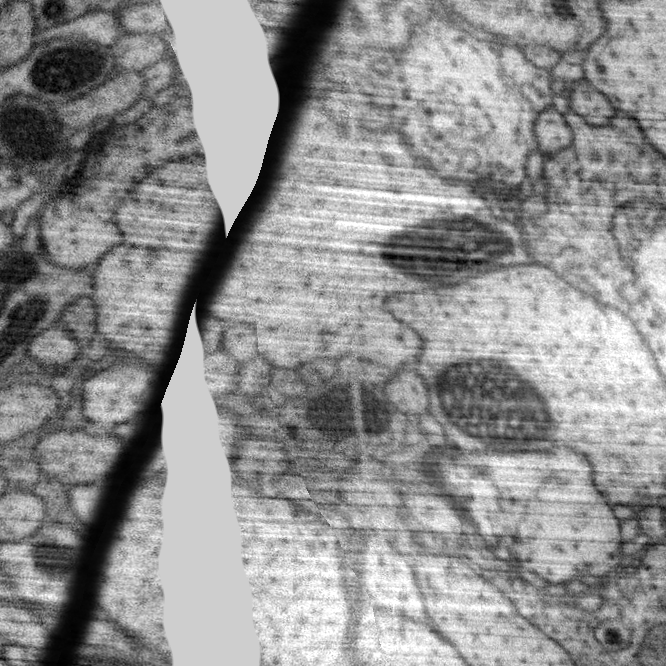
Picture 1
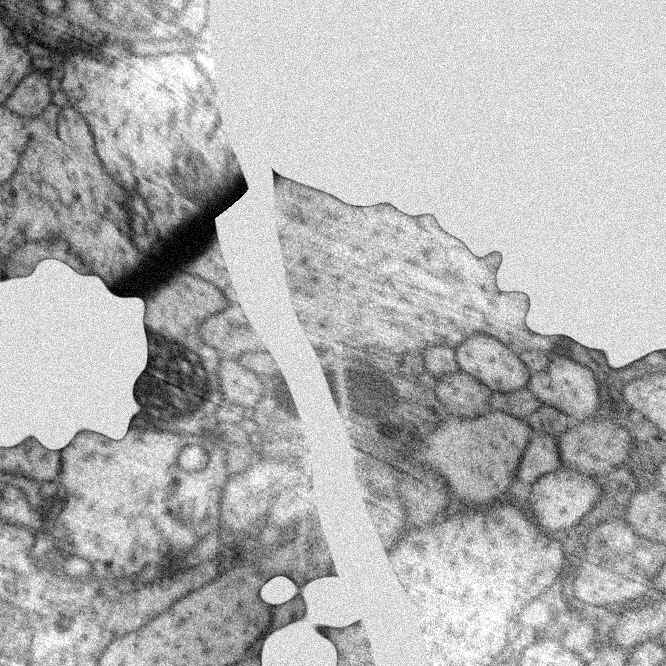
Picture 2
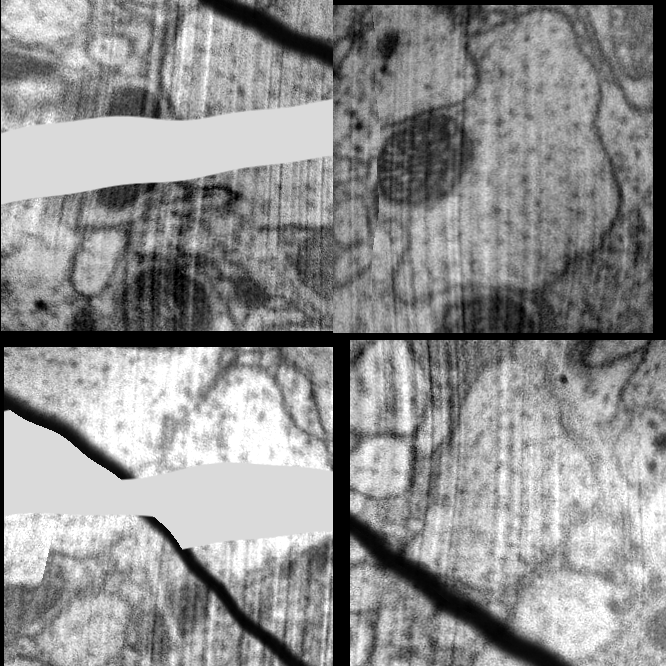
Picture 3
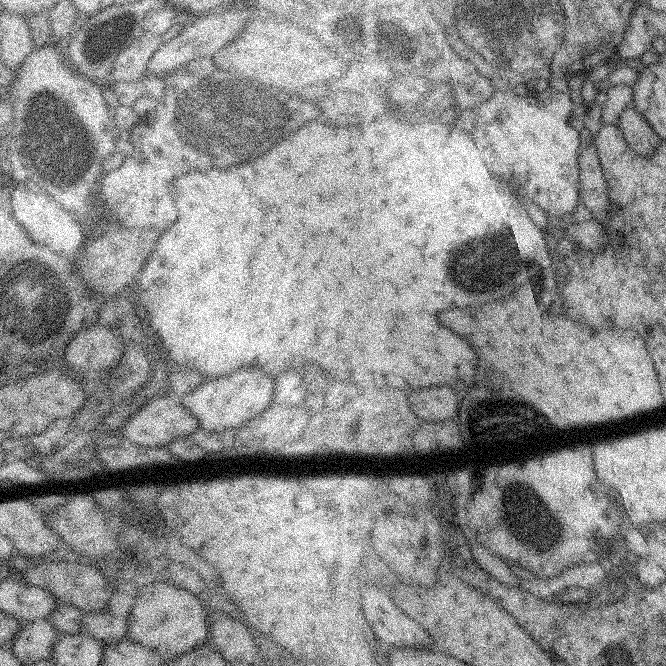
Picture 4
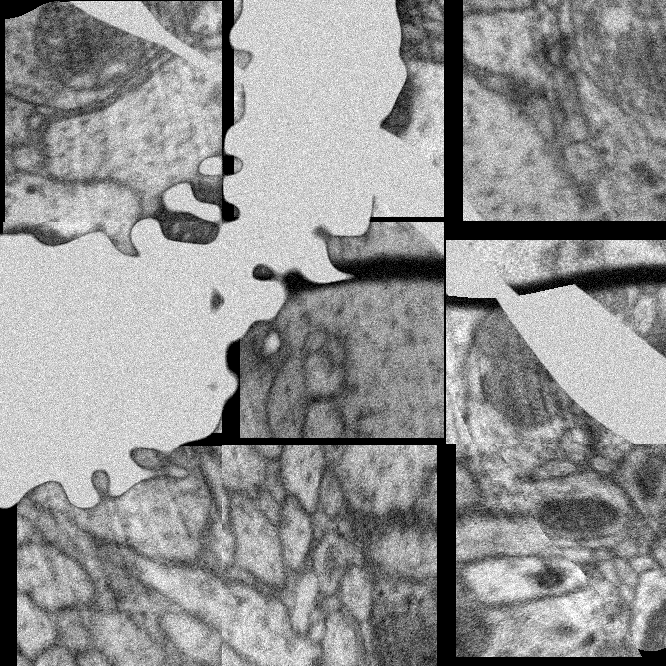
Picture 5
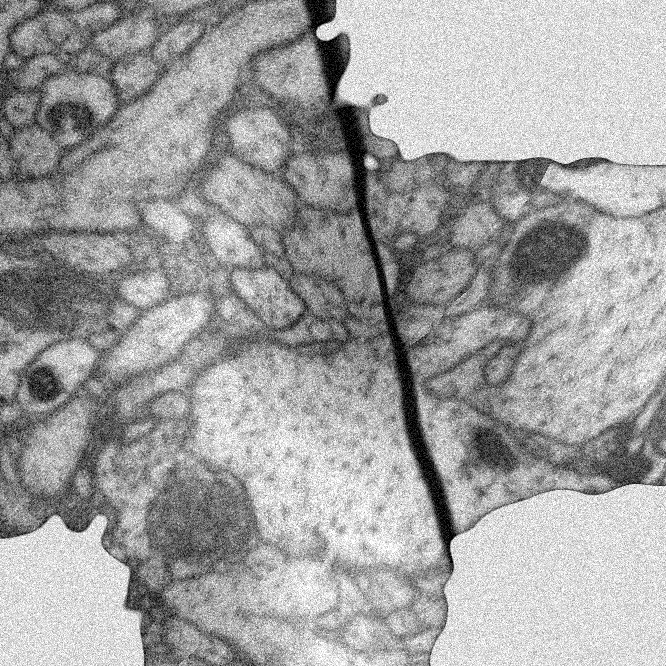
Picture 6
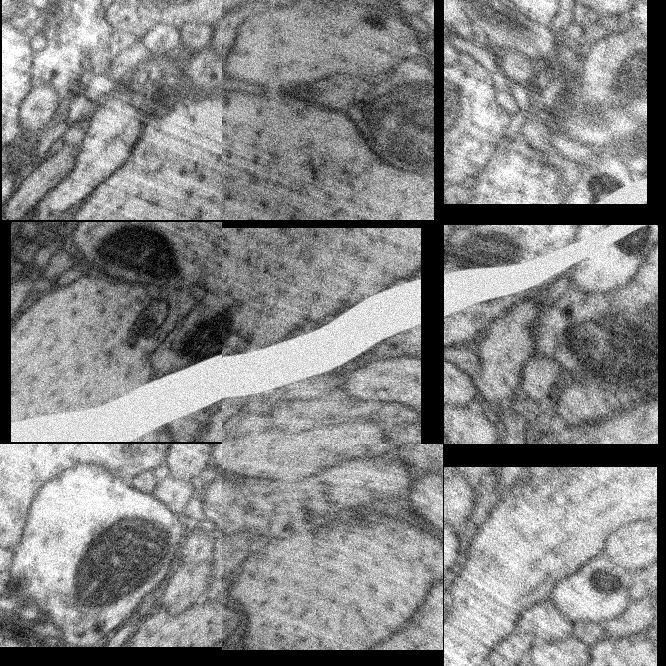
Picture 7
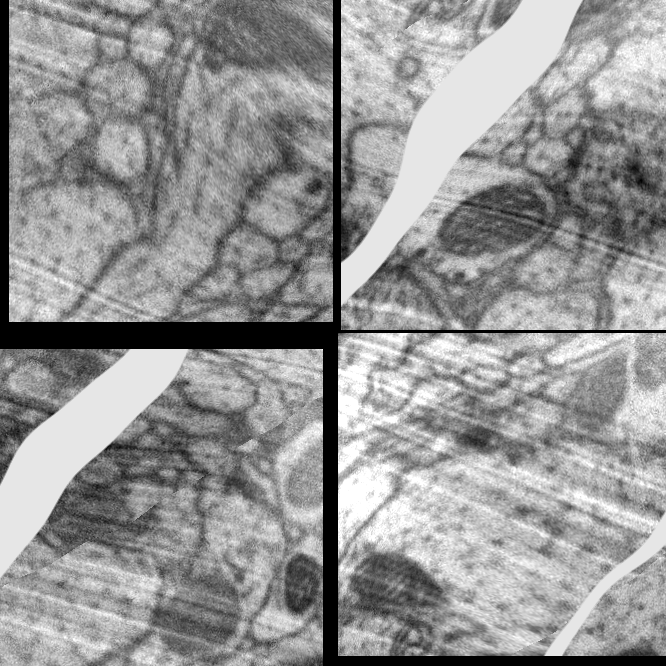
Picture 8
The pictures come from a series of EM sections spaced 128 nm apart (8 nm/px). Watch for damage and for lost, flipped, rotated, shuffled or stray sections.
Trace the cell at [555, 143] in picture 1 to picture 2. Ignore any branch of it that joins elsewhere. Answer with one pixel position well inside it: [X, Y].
[76, 135]

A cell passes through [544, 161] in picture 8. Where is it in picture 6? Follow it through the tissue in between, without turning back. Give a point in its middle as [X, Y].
[472, 226]

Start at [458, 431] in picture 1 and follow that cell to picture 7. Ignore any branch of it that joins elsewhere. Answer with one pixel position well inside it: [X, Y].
[68, 369]

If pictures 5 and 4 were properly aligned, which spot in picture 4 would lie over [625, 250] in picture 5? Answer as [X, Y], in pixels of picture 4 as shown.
[331, 68]

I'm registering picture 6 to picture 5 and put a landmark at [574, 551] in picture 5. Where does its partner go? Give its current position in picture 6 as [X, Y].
[8, 413]

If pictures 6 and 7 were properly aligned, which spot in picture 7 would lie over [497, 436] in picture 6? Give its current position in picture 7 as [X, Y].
[142, 261]

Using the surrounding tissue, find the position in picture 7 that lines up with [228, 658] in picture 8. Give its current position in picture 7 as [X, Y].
[533, 318]

